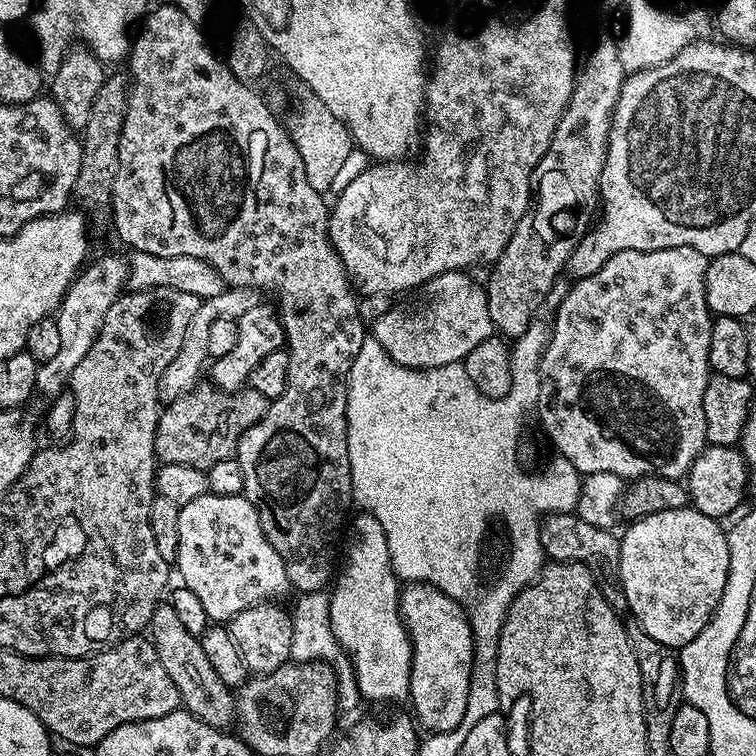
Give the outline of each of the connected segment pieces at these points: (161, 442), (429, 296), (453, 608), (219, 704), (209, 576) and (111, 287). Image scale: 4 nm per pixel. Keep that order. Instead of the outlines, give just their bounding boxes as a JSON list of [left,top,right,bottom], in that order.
[[154,382,269,470],[370,270,494,368],[400,581,475,733],[150,602,236,729],[174,496,290,622],[36,255,128,398]]

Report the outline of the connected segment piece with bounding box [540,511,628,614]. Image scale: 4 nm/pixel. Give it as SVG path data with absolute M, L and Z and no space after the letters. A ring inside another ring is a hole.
M575 511L554 512L544 517L540 525L540 541L545 557L552 562L584 564L599 580L600 592L615 612L628 612L626 594L620 588L620 536L615 531L590 526Z

